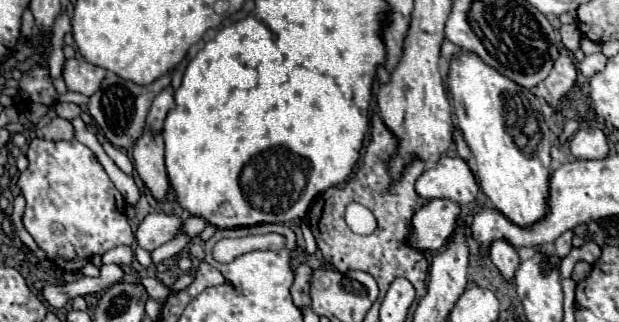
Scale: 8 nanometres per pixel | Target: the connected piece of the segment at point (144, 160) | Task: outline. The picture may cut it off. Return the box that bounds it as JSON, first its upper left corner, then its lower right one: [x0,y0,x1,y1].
[134,132,170,202]

